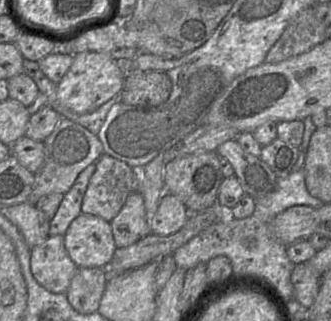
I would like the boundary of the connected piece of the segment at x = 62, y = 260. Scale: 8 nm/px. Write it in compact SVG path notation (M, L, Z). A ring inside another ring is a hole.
M64 235L49 236L31 250L30 269L47 291L66 293L78 267L68 255Z

